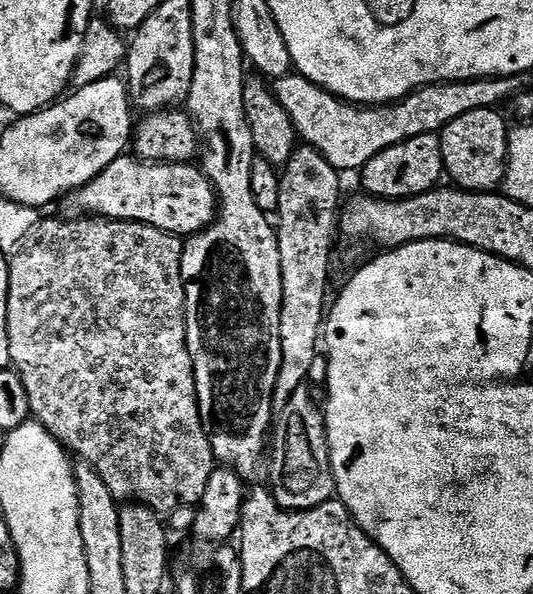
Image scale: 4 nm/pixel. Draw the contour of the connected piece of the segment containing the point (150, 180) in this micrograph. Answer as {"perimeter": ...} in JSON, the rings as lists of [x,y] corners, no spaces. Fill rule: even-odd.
{"perimeter":[[[136,157],[116,159],[90,183],[72,192],[64,203],[69,210],[66,212],[77,217],[122,219],[128,223],[151,225],[182,237],[210,227],[217,218],[219,206],[217,190],[200,166],[192,162],[150,163]]]}

